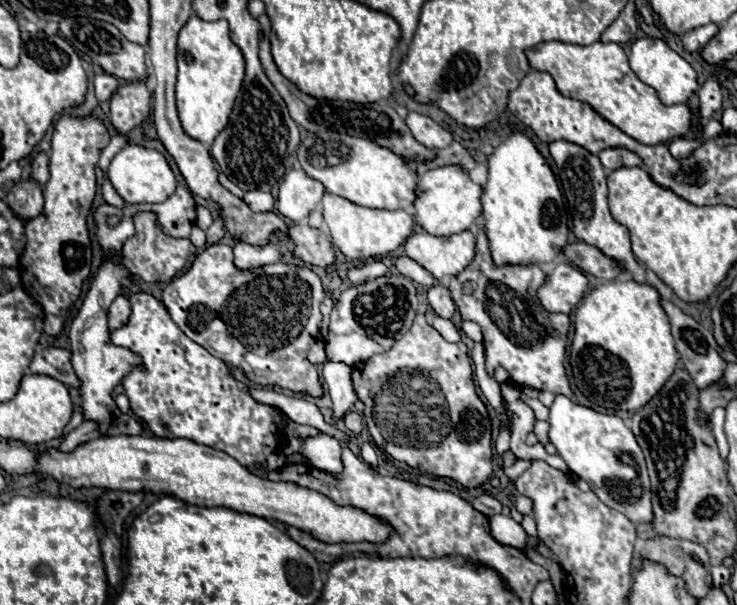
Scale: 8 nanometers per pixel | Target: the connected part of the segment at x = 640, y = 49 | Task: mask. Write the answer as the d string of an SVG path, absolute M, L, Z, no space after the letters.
M653 38L635 40L631 46L629 64L631 64L631 70L637 74L637 78L641 82L645 82L647 86L651 86L657 92L659 100L667 106L685 104L699 88L697 74L691 68L691 64L687 60L683 60L677 52L673 52L663 40L653 40Z

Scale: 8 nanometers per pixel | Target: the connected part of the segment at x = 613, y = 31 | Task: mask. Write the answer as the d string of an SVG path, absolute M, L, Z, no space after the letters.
M629 2L623 12L619 14L619 18L603 32L601 40L603 42L617 42L617 44L625 44L629 42L637 32L637 20L635 20L635 4Z

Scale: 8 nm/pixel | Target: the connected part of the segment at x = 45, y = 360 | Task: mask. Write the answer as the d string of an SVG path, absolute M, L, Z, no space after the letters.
M55 346L43 348L39 354L33 356L29 370L33 374L51 376L63 382L65 386L79 386L79 378L75 376L71 366L71 354L63 348L55 348Z

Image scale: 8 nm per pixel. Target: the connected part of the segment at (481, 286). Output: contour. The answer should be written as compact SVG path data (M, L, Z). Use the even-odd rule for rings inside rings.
M479 228L475 240L477 240L475 260L471 262L471 266L467 266L463 274L449 280L449 292L459 308L461 318L477 322L483 330L487 358L485 364L489 374L493 374L497 366L503 366L509 372L511 382L517 386L531 386L537 390L549 390L553 394L573 398L569 380L565 376L565 346L569 318L561 314L551 316L549 312L543 312L543 306L539 304L539 300L535 300L535 292L539 284L543 284L545 272L535 264L495 266L491 262L493 258L489 250L489 240L483 228ZM467 280L477 284L473 294L463 292L463 282Z

